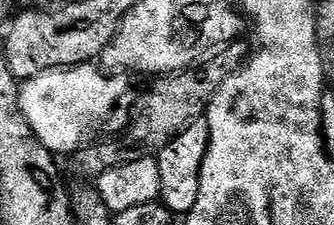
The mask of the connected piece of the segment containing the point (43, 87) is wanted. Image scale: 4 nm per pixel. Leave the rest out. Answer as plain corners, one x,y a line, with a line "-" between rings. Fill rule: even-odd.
92,63
74,65
71,69
47,69
45,73
40,73
36,77
29,77
27,81
21,84
20,110
26,121
30,123
36,138
53,155
61,155
60,153
75,154
85,144
84,132
91,127
92,119
102,119
108,116
127,93
127,83
118,77
121,76
104,72
99,66

